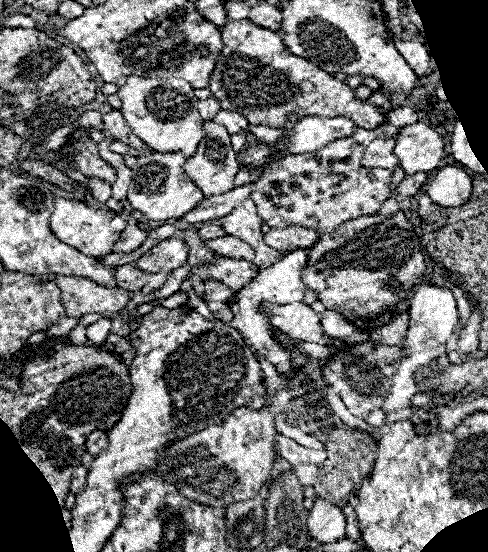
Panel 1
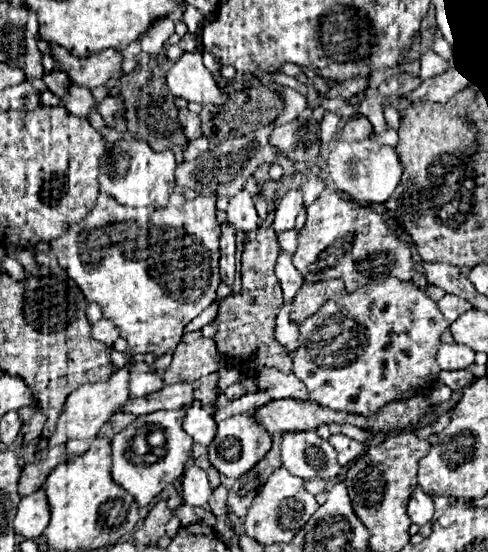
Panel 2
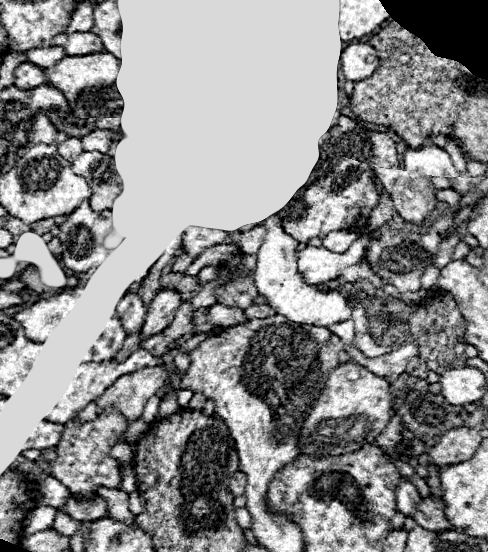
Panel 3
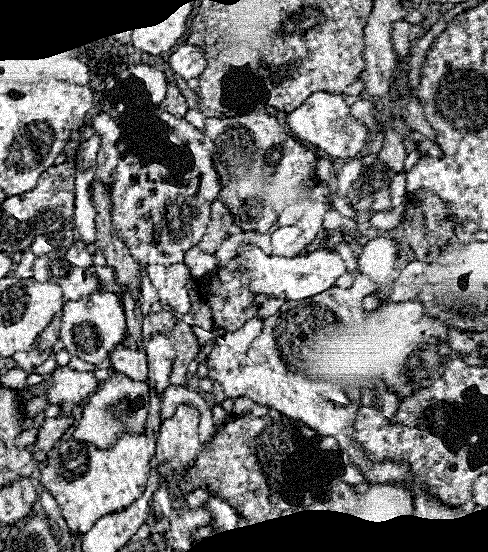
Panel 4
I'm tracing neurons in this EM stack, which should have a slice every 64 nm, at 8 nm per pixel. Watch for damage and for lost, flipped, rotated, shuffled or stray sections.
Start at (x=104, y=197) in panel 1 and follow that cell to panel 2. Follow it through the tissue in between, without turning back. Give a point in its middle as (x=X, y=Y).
(x=196, y=485)

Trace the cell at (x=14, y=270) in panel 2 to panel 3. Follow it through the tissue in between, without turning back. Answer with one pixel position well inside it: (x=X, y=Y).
(x=244, y=519)

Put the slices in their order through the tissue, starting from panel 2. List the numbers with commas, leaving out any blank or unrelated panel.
2, 4, 3, 1

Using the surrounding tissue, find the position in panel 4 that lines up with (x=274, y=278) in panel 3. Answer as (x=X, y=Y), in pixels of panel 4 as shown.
(x=257, y=277)

